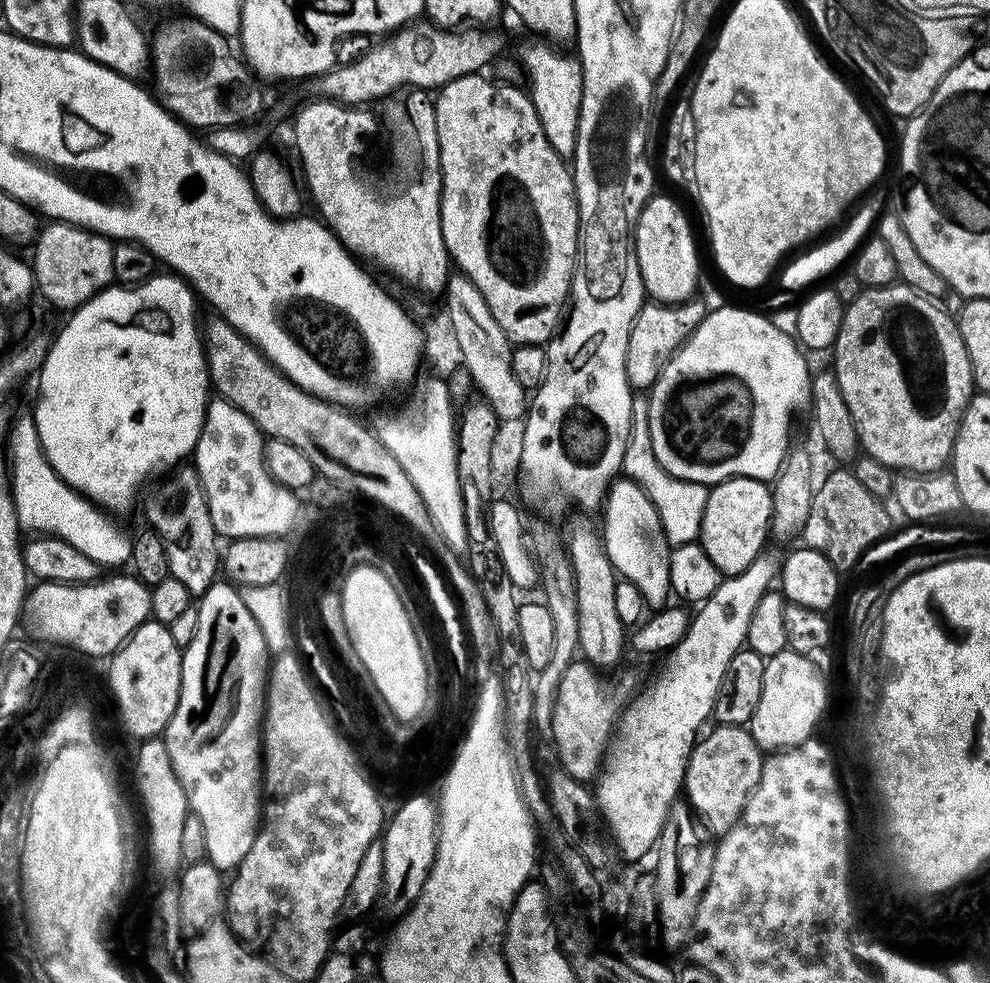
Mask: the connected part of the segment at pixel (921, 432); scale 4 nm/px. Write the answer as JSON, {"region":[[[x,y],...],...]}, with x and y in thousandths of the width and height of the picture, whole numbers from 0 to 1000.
{"region":[[[902,287],[896,291],[881,291],[870,296],[866,305],[861,306],[853,315],[853,327],[848,339],[839,359],[840,366],[844,369],[842,381],[851,405],[863,425],[863,433],[867,445],[867,452],[873,456],[878,465],[891,470],[896,476],[913,480],[945,480],[949,475],[957,473],[962,467],[962,455],[966,453],[966,442],[974,419],[984,402],[984,388],[982,386],[982,369],[978,363],[976,352],[970,343],[967,327],[946,306],[937,304],[936,301],[925,297],[912,287]]]}

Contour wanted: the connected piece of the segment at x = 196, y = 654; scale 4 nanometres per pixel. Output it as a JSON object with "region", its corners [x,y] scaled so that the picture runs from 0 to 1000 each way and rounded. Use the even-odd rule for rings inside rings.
{"region":[[[215,592],[198,619],[196,649],[184,661],[182,709],[164,752],[174,778],[190,807],[193,825],[206,841],[209,874],[216,882],[234,884],[257,857],[265,833],[265,733],[269,727],[269,681],[273,675],[271,654],[253,625],[245,605],[230,594]]]}

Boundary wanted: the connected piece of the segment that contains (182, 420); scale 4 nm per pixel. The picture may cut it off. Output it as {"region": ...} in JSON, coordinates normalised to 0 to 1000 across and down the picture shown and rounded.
{"region":[[[155,279],[144,289],[133,292],[110,291],[100,301],[94,301],[92,305],[81,310],[70,320],[73,322],[70,323],[69,331],[61,339],[56,339],[48,362],[38,375],[40,404],[36,407],[34,426],[36,439],[40,443],[40,452],[44,455],[44,465],[48,467],[53,477],[59,481],[61,487],[69,495],[80,501],[86,509],[110,522],[127,520],[136,511],[137,499],[140,498],[141,492],[148,490],[149,484],[164,479],[165,476],[177,477],[183,470],[189,469],[186,467],[189,464],[191,467],[198,459],[198,451],[206,432],[206,416],[210,414],[212,406],[212,388],[210,369],[206,367],[206,352],[203,339],[200,337],[200,330],[198,334],[199,302],[196,300],[195,294],[181,281],[166,280],[170,281]]]}

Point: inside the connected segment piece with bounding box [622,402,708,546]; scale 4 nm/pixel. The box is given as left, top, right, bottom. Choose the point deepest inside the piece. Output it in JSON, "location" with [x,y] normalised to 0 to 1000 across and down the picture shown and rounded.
{"location":[686,513]}

